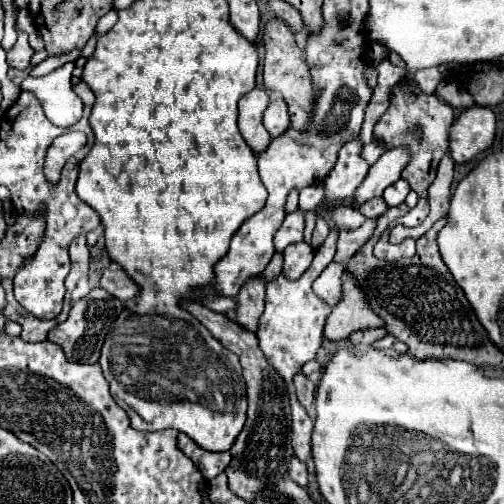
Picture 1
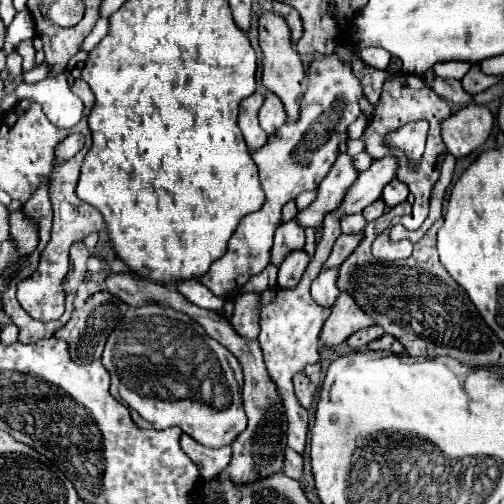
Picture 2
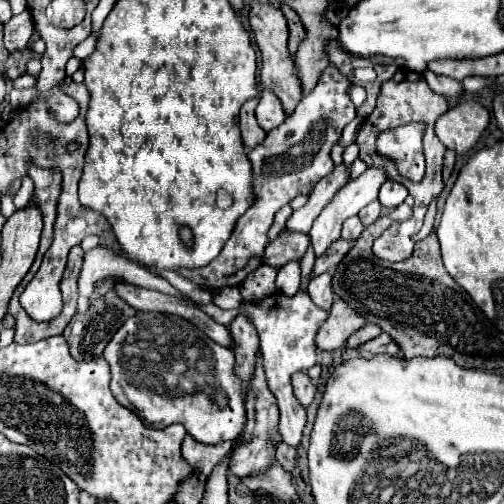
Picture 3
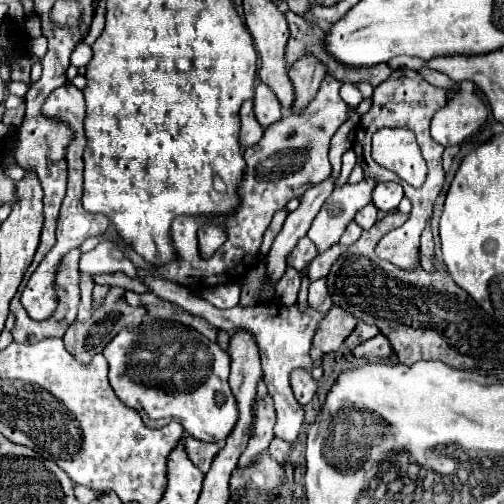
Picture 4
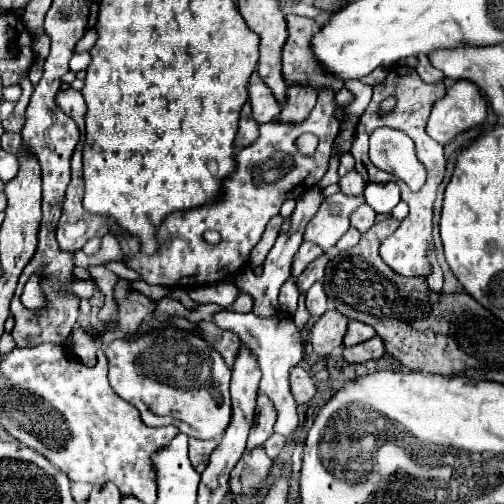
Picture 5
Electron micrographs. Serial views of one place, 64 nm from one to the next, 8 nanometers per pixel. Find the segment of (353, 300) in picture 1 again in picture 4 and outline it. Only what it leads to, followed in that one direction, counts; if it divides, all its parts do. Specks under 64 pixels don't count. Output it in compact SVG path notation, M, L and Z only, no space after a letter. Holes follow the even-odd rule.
M332 306L324 316L324 320L320 322L312 338L312 346L322 352L334 352L342 346L342 342L348 338L354 326L356 326L356 318L350 312Z

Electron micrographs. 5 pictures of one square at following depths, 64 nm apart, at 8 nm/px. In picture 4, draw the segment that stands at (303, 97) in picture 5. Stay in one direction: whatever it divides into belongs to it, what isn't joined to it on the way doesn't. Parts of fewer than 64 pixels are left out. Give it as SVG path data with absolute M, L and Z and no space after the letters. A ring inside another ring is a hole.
M308 56L304 60L298 60L292 66L292 72L288 72L288 76L292 78L294 96L296 96L290 112L292 114L300 114L310 104L310 100L316 98L320 82L326 76L326 68L324 68L324 64L320 64L314 58Z

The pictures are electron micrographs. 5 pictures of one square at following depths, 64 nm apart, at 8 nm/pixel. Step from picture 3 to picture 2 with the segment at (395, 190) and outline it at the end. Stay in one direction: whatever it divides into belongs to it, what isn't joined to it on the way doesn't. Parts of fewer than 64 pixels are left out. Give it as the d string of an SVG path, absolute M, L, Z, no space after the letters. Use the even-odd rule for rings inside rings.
M400 180L388 182L388 184L384 186L384 190L382 190L382 200L384 200L384 204L386 204L388 208L404 202L406 198L408 198L408 186L402 184Z

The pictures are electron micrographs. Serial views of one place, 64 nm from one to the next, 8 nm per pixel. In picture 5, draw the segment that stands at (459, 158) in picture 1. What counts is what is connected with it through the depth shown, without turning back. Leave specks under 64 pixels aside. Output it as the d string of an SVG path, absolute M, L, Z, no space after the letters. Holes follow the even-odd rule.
M458 80L448 88L444 98L432 106L426 132L436 142L446 144L458 132L484 122L486 110L486 100L482 98L476 84Z

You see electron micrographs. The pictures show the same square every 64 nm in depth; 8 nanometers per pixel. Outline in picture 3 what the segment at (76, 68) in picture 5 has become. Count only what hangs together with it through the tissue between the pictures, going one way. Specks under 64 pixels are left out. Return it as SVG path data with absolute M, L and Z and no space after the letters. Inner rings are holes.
M94 34L94 36L88 36L88 38L74 50L74 58L78 58L80 62L86 60L86 58L94 52L94 46L96 46L96 34Z

